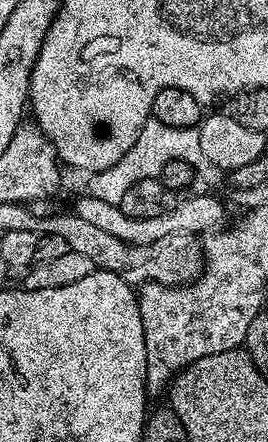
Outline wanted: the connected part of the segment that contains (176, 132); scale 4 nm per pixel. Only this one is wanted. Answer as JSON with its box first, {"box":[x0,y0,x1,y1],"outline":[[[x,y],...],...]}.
{"box":[86,118,216,204],"outline":[[[148,118],[145,126],[141,126],[141,134],[137,134],[137,142],[129,146],[127,153],[113,166],[109,166],[103,172],[93,172],[86,177],[86,195],[97,198],[101,202],[118,204],[125,190],[142,180],[153,180],[162,177],[165,166],[174,160],[189,162],[200,173],[207,176],[216,175],[216,168],[201,154],[201,138],[198,128],[174,128],[165,126],[165,122],[157,122]]]}

